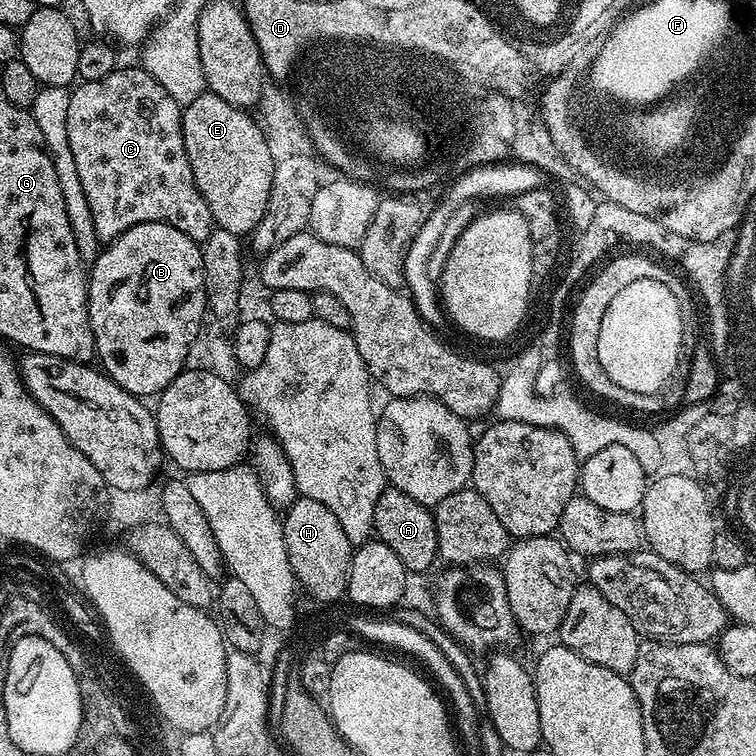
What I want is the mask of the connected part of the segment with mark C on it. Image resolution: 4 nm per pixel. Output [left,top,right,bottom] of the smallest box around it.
[66,66,214,242]

